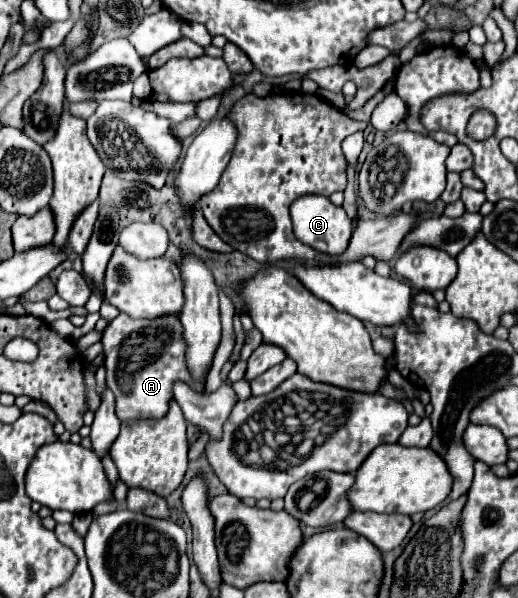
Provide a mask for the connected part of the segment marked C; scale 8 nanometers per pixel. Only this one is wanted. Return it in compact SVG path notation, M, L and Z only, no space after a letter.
M300 196L292 206L290 206L290 216L294 224L294 234L300 242L306 246L312 246L318 252L324 254L342 254L348 246L348 240L352 236L352 220L346 216L342 206L334 206L326 196Z

